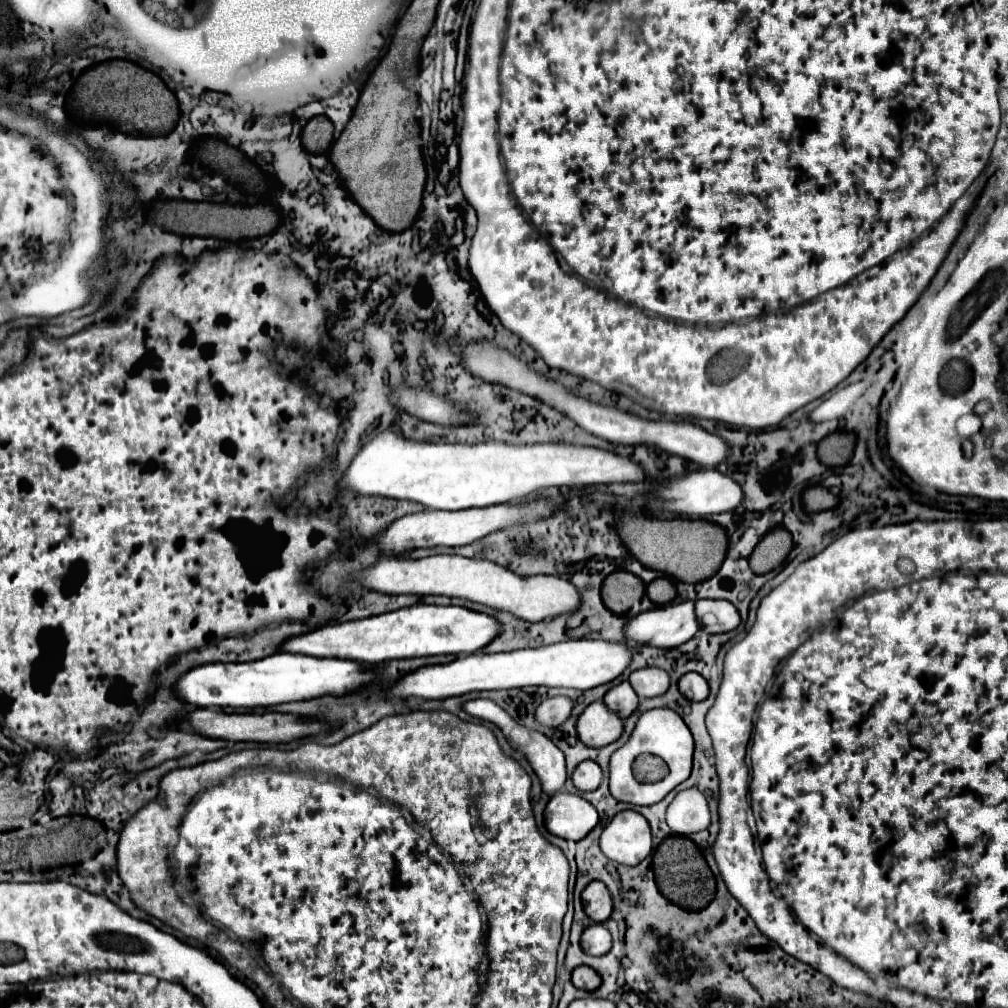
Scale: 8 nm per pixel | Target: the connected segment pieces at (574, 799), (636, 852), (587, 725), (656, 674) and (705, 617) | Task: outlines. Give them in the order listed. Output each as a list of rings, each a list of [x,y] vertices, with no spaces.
[[[557,792],[545,808],[545,826],[551,834],[565,840],[585,838],[599,822],[599,814],[591,802],[579,794]]]
[[[635,810],[619,812],[605,826],[599,846],[609,860],[625,866],[637,866],[653,848],[649,822]]]
[[[593,702],[585,708],[577,722],[577,734],[583,744],[601,748],[615,742],[623,732],[623,720],[603,702]]]
[[[641,668],[631,672],[631,686],[639,698],[655,698],[669,690],[669,674],[661,668]]]
[[[697,600],[695,610],[699,612],[703,630],[709,634],[731,632],[741,624],[737,608],[727,600]]]

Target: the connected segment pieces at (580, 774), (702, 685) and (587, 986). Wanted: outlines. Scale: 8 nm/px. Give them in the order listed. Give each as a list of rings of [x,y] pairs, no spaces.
[[[581,762],[575,772],[573,772],[573,784],[577,790],[585,792],[585,790],[597,790],[601,784],[601,768],[597,762]]]
[[[685,674],[681,680],[679,680],[679,690],[683,696],[687,696],[689,700],[695,700],[695,702],[701,702],[709,696],[709,684],[707,680],[701,676],[701,674]]]
[[[579,966],[573,970],[573,986],[575,988],[581,988],[581,990],[587,990],[587,992],[593,992],[597,990],[601,984],[601,978],[595,970],[591,970],[589,966]]]

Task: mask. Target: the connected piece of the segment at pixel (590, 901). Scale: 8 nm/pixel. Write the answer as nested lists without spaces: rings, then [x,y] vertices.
[[[591,882],[583,890],[583,908],[593,922],[605,922],[613,912],[613,900],[603,882]]]

